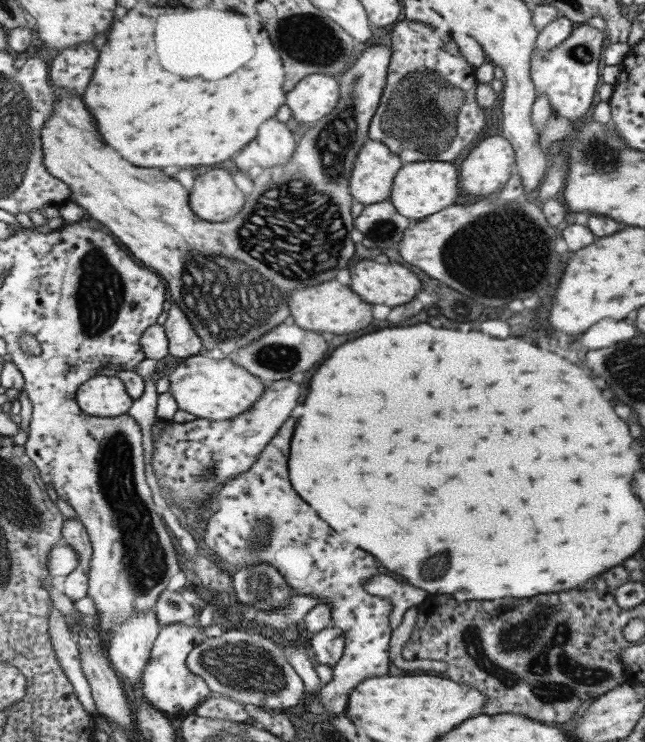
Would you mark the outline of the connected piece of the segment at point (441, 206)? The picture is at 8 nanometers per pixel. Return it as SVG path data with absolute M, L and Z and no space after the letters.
M415 161L409 162L400 171L393 182L393 194L390 201L397 210L415 221L423 220L455 205L459 198L459 190L463 190L460 184L460 168L458 163L437 161Z

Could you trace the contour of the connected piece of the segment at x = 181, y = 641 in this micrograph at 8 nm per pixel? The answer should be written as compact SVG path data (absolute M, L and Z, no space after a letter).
M177 623L160 627L151 660L143 674L143 687L140 691L149 704L153 704L167 716L179 718L179 714L191 714L199 704L203 704L213 695L209 683L195 672L191 672L186 665L189 654L207 638L198 624Z

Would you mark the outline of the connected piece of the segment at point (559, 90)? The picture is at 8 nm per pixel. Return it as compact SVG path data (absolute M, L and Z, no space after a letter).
M587 23L574 25L571 33L556 47L546 52L533 52L532 58L532 78L539 95L547 96L554 112L557 116L567 118L571 123L581 122L587 118L587 112L591 108L591 100L597 88L597 60L599 60L599 52L601 46L605 42L606 30L594 28Z

